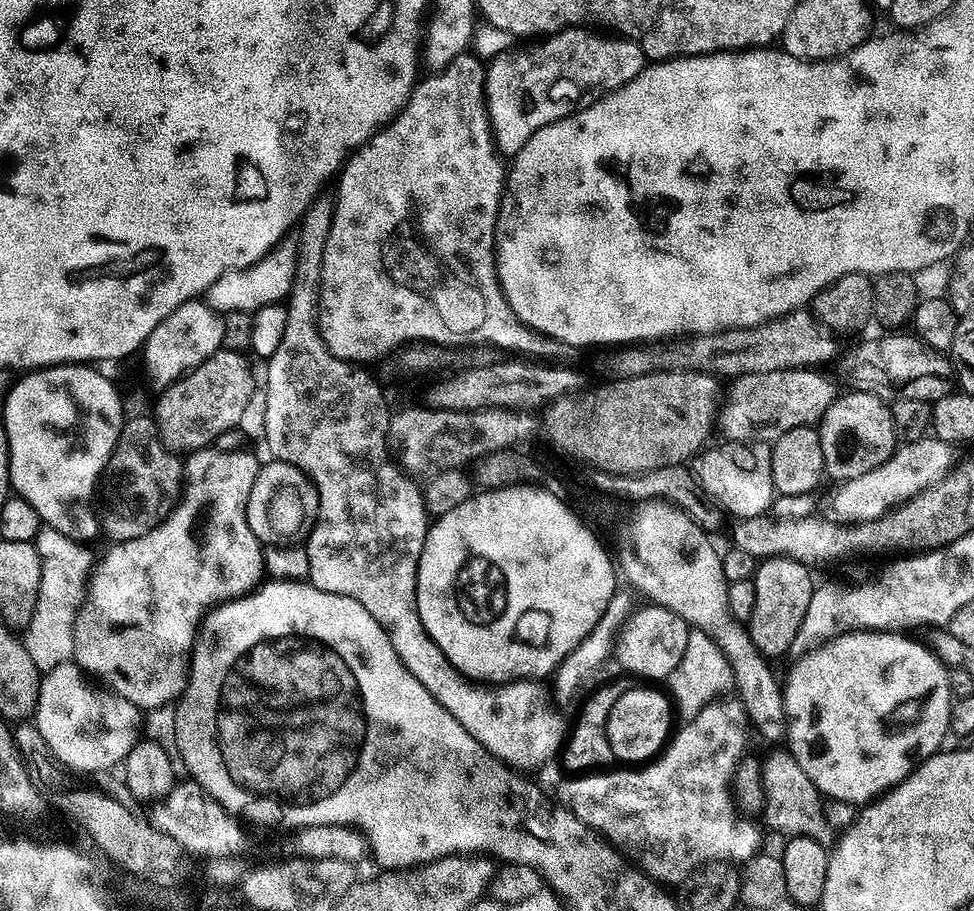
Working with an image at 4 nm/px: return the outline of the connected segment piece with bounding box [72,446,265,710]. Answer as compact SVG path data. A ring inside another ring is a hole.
M200 448L183 461L184 482L180 499L171 514L142 538L121 540L93 567L88 595L74 628L72 660L89 677L97 676L107 691L126 698L141 710L179 701L188 685L192 643L208 609L244 596L261 583L265 575L264 550L246 522L246 502L262 463L244 448L229 452Z

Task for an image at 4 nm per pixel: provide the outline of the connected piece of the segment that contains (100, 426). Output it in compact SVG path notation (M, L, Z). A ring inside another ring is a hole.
M58 364L50 368L41 368L39 370L29 371L20 381L13 383L6 392L3 393L4 399L4 424L2 431L8 439L8 479L10 488L17 497L24 499L37 511L41 521L47 527L58 530L58 534L64 534L66 538L79 542L87 542L92 540L96 535L100 536L102 532L102 520L98 515L98 508L92 505L92 499L97 499L98 485L101 483L102 477L107 469L108 463L112 458L118 438L120 437L120 429L123 428L125 422L124 402L122 399L121 389L115 388L106 377L100 372L95 372L95 367L88 364Z

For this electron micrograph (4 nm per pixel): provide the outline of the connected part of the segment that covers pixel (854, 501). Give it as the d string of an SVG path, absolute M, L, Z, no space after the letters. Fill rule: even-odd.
M925 438L913 444L900 444L882 466L874 466L866 474L858 474L858 478L845 480L840 488L828 500L828 512L833 521L840 526L851 524L866 524L886 516L897 509L922 496L929 488L943 484L950 473L957 467L957 449L953 445L935 438Z

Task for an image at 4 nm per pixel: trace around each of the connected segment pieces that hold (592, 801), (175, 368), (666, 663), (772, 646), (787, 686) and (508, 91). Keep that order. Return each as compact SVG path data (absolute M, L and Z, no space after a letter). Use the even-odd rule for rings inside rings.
M739 698L726 699L710 701L704 709L698 711L696 717L681 723L681 728L679 725L675 729L659 758L635 770L624 770L628 772L600 770L595 774L576 774L564 778L568 780L557 786L555 799L661 886L683 885L707 864L743 865L745 860L761 851L761 825L756 825L752 821L755 819L738 811L734 781L736 768L749 751L750 721L743 701Z
M197 298L178 306L174 314L168 314L154 326L150 338L145 342L142 349L144 356L144 368L152 379L151 387L163 390L171 386L175 380L188 372L192 372L206 358L210 358L215 352L221 351L223 315L215 312L203 299Z
M647 607L637 609L628 619L618 635L614 656L617 661L620 659L620 664L626 671L633 672L636 676L645 676L648 679L645 681L664 682L682 660L690 625L669 608Z
M769 555L768 560L761 559L756 565L756 575L752 577L754 586L754 610L746 622L749 638L765 658L789 655L792 652L794 638L798 638L798 626L806 618L810 606L813 569L794 558Z
M855 630L844 632L831 641L825 641L820 647L805 653L801 660L792 670L792 674L785 681L783 687L784 709L788 715L788 735L786 748L793 758L802 766L806 778L814 782L821 797L830 800L850 802L857 806L867 805L869 802L884 796L885 793L901 784L923 760L930 758L934 753L945 747L944 739L949 739L948 723L950 722L950 706L953 702L953 694L948 681L948 668L940 661L939 656L931 647L919 644L911 640L911 635L898 632L857 632Z
M581 27L564 29L529 44L532 44L529 48L517 47L491 57L484 73L484 103L488 105L488 125L492 128L496 150L504 158L516 156L518 150L522 150L522 146L526 146L526 142L530 142L530 138L542 130L542 126L550 126L591 107L604 96L617 92L638 78L640 71L646 67L644 51L634 41L617 38L612 34L597 34Z

